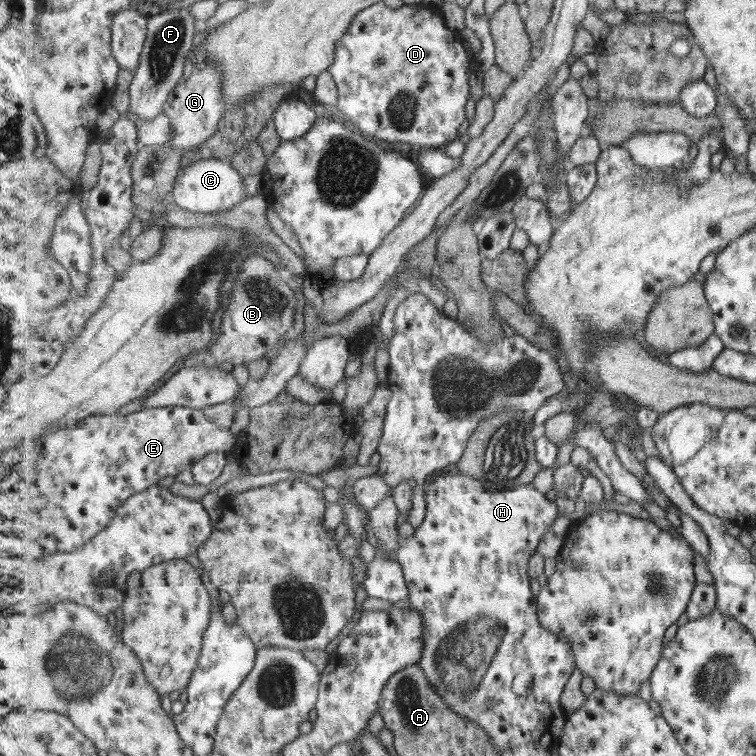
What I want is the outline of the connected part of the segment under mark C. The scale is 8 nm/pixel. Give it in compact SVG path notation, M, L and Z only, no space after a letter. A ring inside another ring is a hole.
M199 160L179 172L174 182L175 202L181 208L187 208L191 212L219 212L229 210L241 204L246 198L243 176L231 166L229 160Z

